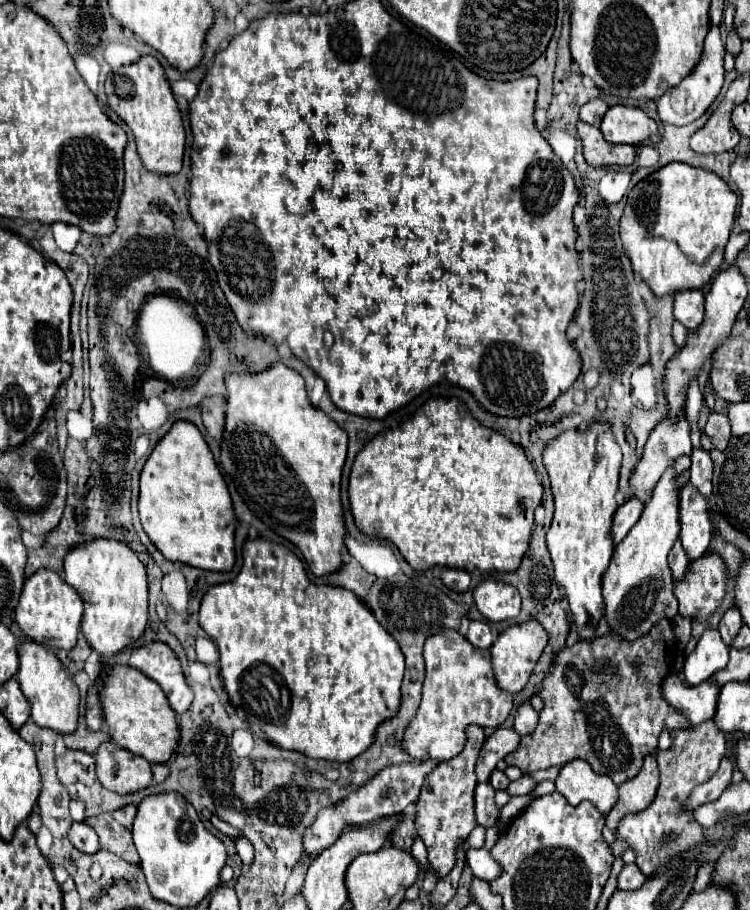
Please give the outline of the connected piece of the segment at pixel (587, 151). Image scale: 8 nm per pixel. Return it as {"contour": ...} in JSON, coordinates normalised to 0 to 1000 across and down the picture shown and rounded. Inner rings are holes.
{"contour":[[[772,133],[769,135],[769,144],[772,144],[772,151],[777,155],[777,170],[780,170],[780,177],[788,181],[788,184],[812,184],[812,181],[844,181],[847,177],[847,162],[844,159],[812,159],[804,151],[801,151],[801,144],[785,135],[777,135]]]}

